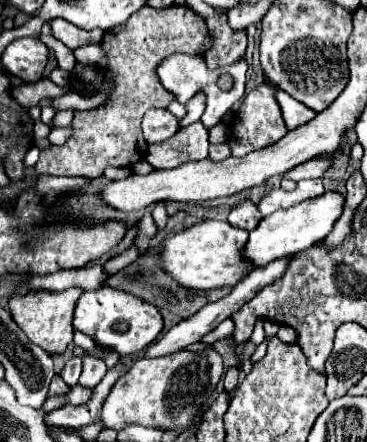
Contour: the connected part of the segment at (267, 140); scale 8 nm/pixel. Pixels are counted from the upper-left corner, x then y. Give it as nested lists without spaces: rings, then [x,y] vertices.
[[[262,83],[258,87],[254,87],[250,93],[246,93],[238,113],[236,113],[236,119],[234,119],[234,125],[230,127],[230,137],[228,137],[228,145],[232,149],[232,155],[236,157],[244,157],[256,149],[264,149],[272,143],[276,143],[278,139],[282,139],[284,135],[288,133],[286,129],[286,123],[282,119],[282,111],[280,111],[280,105],[274,97],[274,87],[268,85],[268,83]]]

